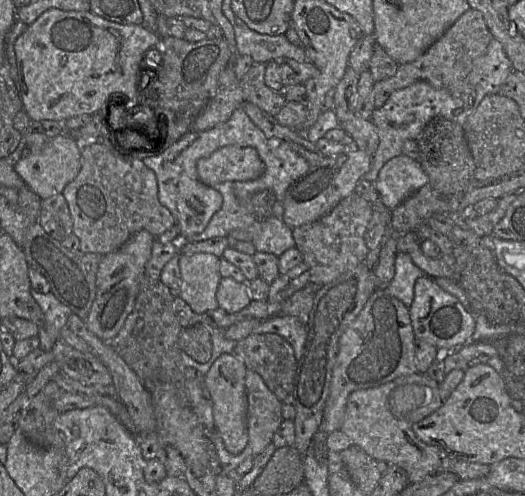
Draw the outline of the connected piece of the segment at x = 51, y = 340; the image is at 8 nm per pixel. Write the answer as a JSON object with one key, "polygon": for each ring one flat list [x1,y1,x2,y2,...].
{"polygon":[[31,288,30,293,43,313,43,320,38,325,39,348,50,351,59,339,62,328,67,327,67,320,72,311,51,292,43,294]]}

